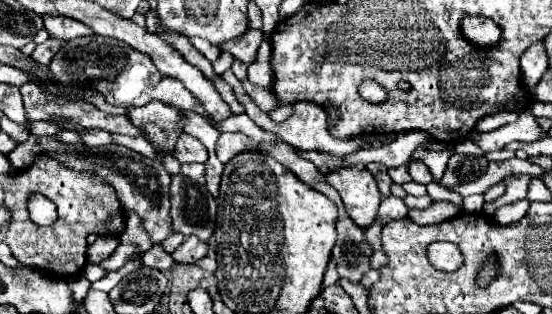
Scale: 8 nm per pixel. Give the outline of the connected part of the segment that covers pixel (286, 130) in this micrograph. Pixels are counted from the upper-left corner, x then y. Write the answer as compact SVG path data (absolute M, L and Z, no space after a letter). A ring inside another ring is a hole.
M232 70L224 72L224 74L222 74L222 80L232 86L232 90L234 90L234 94L236 94L238 102L246 108L246 114L254 120L254 124L256 124L258 128L262 128L262 130L266 130L266 132L272 132L272 134L278 134L280 140L284 140L284 142L296 146L296 150L302 150L302 152L316 150L316 152L328 152L328 154L342 156L342 154L348 154L348 152L356 152L356 150L360 150L360 148L364 146L364 138L360 138L360 136L350 138L350 140L338 140L338 138L330 136L328 130L326 130L326 112L324 112L318 104L314 104L314 102L298 102L298 104L294 104L294 114L292 114L286 122L276 124L276 122L272 122L272 120L266 116L266 112L262 112L262 110L252 102L252 98L244 92L240 80L234 76Z

